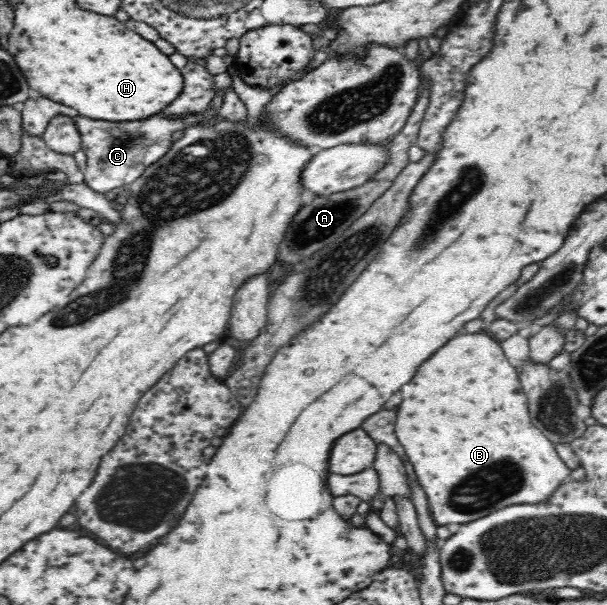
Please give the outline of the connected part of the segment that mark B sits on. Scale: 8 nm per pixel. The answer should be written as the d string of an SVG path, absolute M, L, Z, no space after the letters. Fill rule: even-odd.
M480 331L476 334L456 335L452 341L448 341L438 353L434 353L414 375L410 381L410 389L404 393L404 401L398 407L398 415L395 423L395 434L399 439L400 445L404 449L409 463L413 467L415 481L420 484L424 490L436 525L448 525L448 523L465 524L469 521L476 521L476 518L486 517L488 514L514 504L539 504L569 479L570 469L557 455L555 444L545 435L542 435L528 417L527 395L519 378L516 368L508 361L506 354L502 351L499 342L489 336L486 331Z

